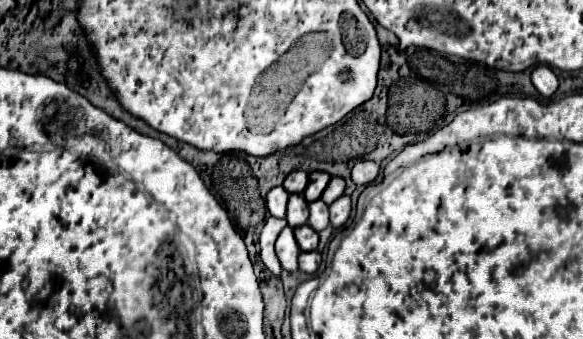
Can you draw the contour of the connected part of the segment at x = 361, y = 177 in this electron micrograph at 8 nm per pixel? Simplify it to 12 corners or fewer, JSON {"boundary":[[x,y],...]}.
{"boundary":[[371,160],[353,166],[351,180],[357,186],[375,182],[379,166]]}

